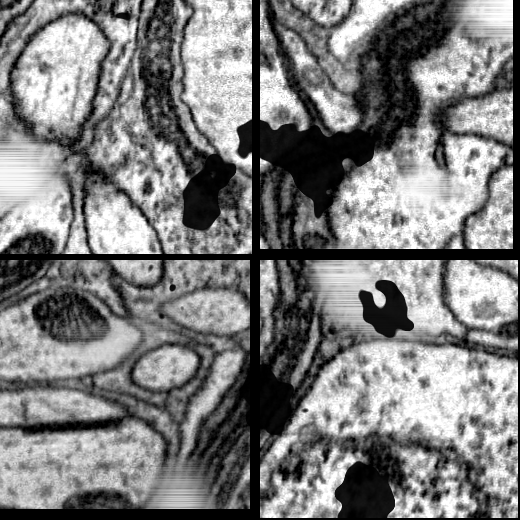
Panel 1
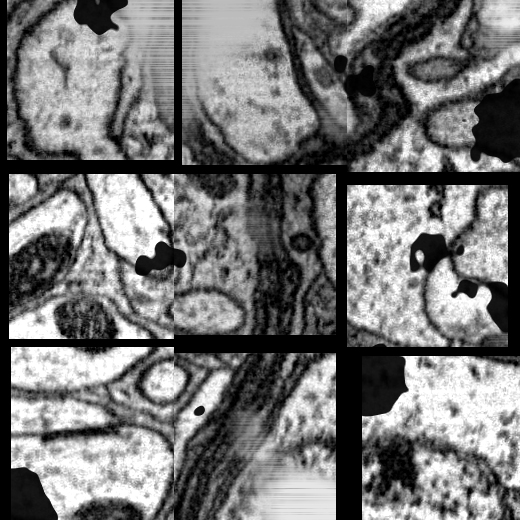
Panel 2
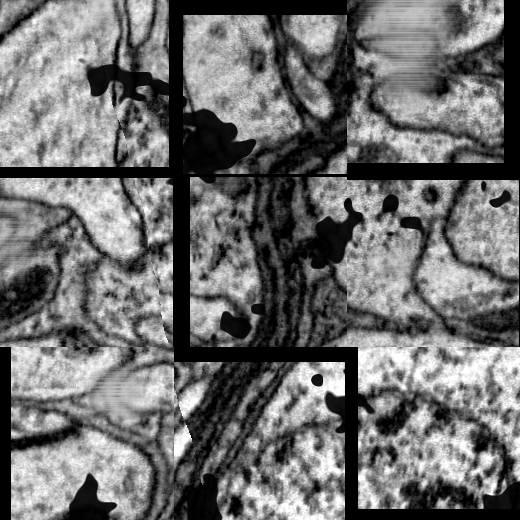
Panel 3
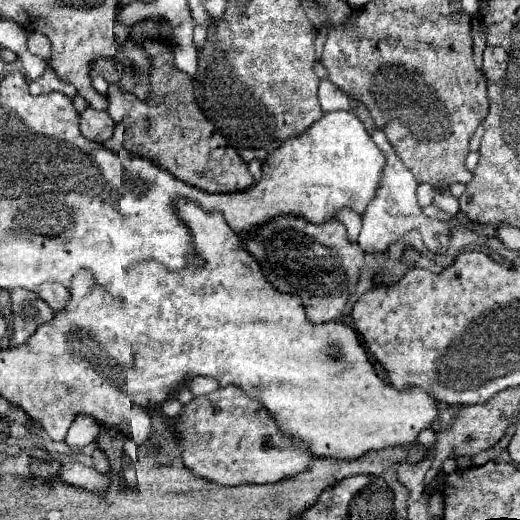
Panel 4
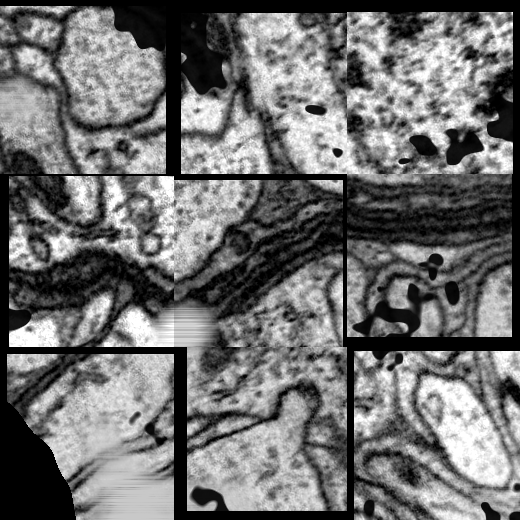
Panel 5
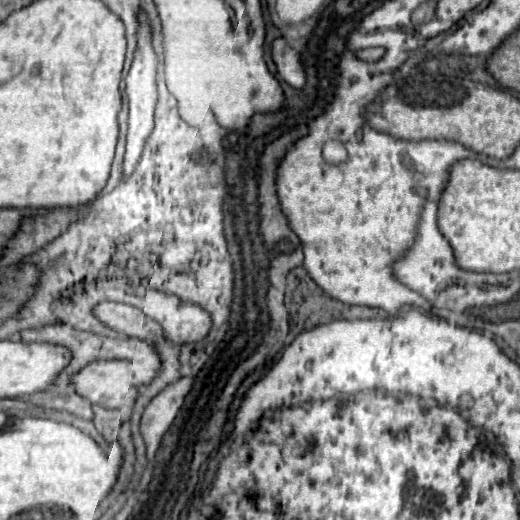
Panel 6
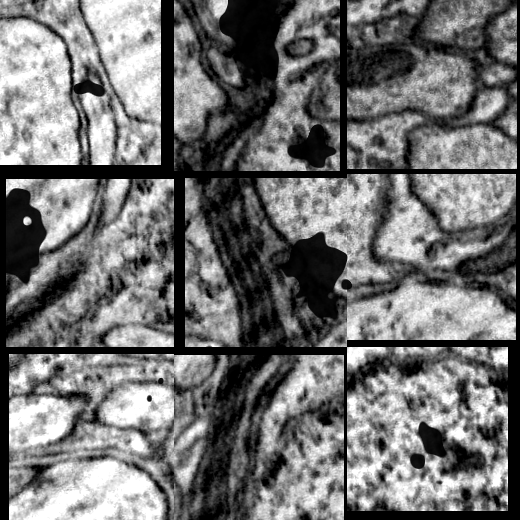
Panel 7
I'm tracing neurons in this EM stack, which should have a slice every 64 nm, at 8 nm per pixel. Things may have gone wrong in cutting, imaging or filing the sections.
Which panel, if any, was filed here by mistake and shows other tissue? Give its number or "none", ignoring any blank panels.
4

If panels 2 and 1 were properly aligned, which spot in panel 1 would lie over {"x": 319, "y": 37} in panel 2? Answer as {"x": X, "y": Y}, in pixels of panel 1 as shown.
{"x": 303, "y": 33}

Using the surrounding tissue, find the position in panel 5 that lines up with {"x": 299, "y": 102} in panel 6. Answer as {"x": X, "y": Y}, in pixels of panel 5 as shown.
{"x": 122, "y": 299}

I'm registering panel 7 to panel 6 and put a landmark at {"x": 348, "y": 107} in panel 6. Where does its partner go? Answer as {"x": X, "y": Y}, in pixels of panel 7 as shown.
{"x": 304, "y": 99}

